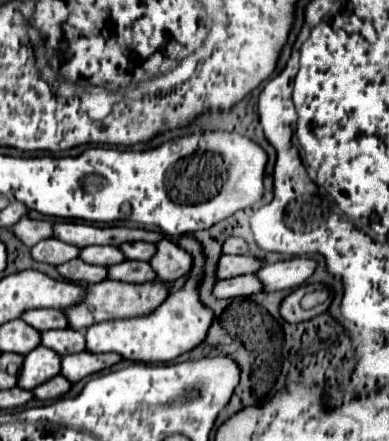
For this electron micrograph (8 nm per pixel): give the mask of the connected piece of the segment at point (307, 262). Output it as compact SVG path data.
M293 257L287 261L277 261L273 265L265 265L257 277L265 285L265 291L293 289L303 285L317 269L317 261L307 257Z

